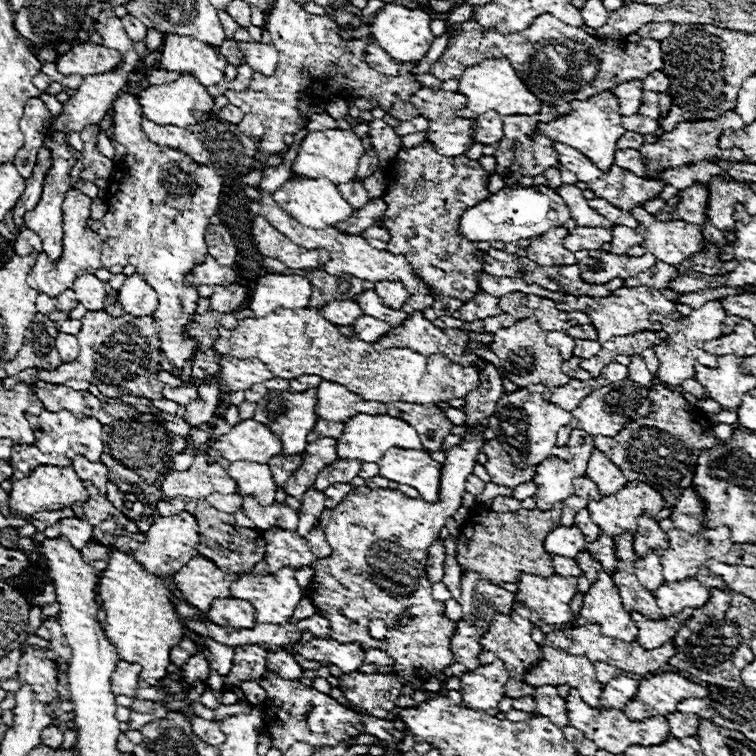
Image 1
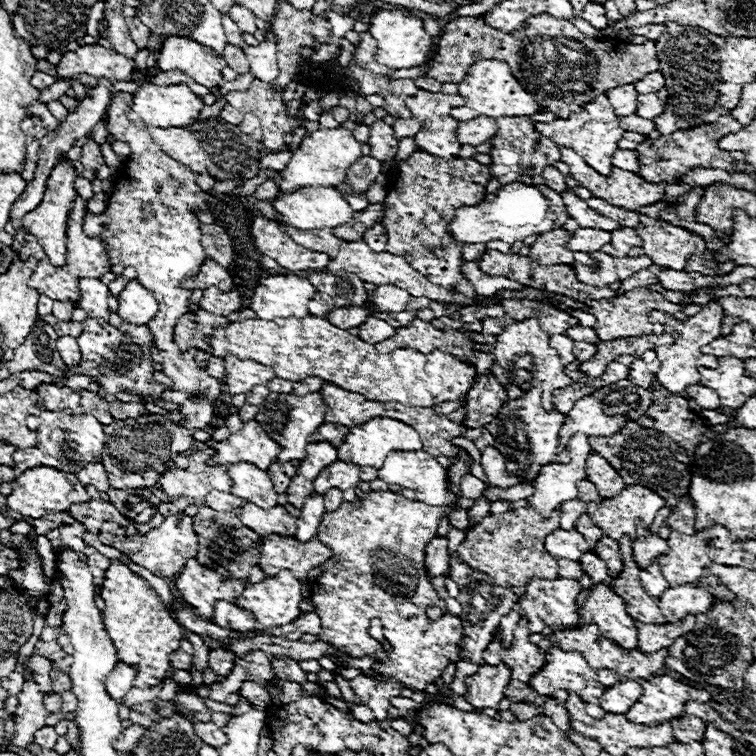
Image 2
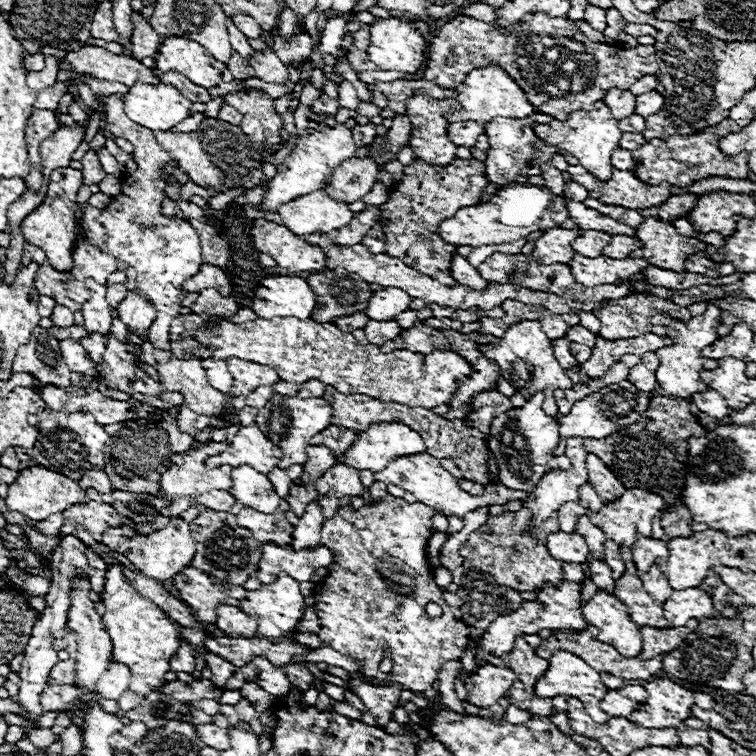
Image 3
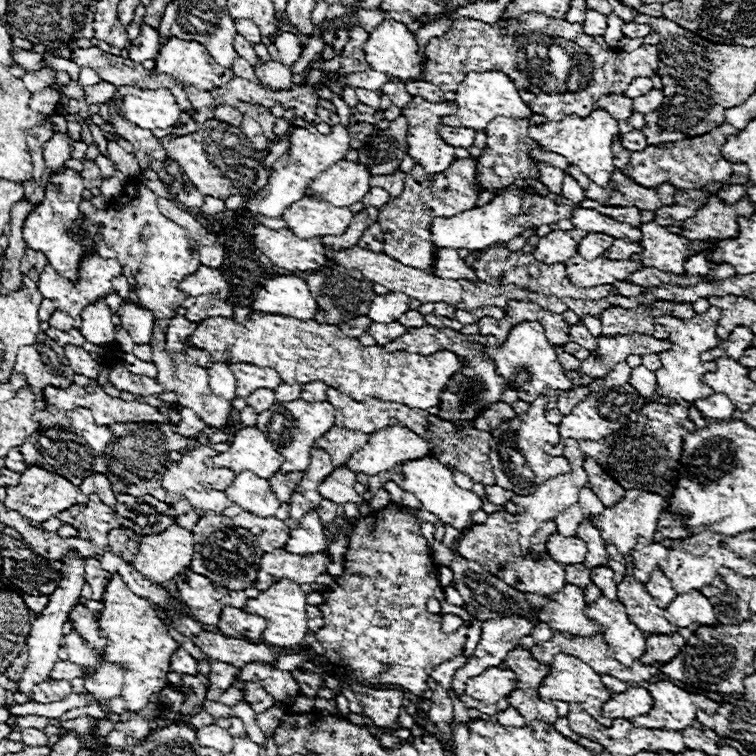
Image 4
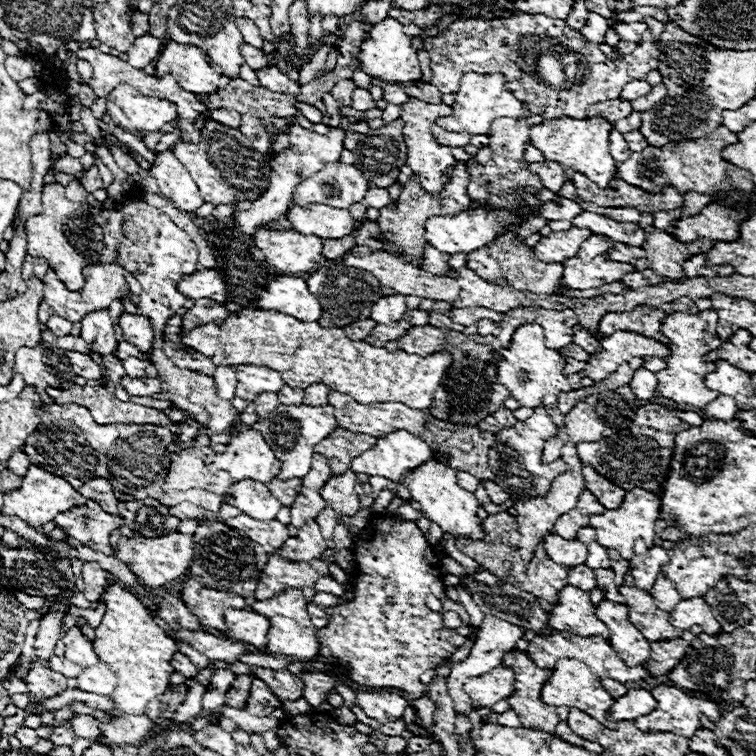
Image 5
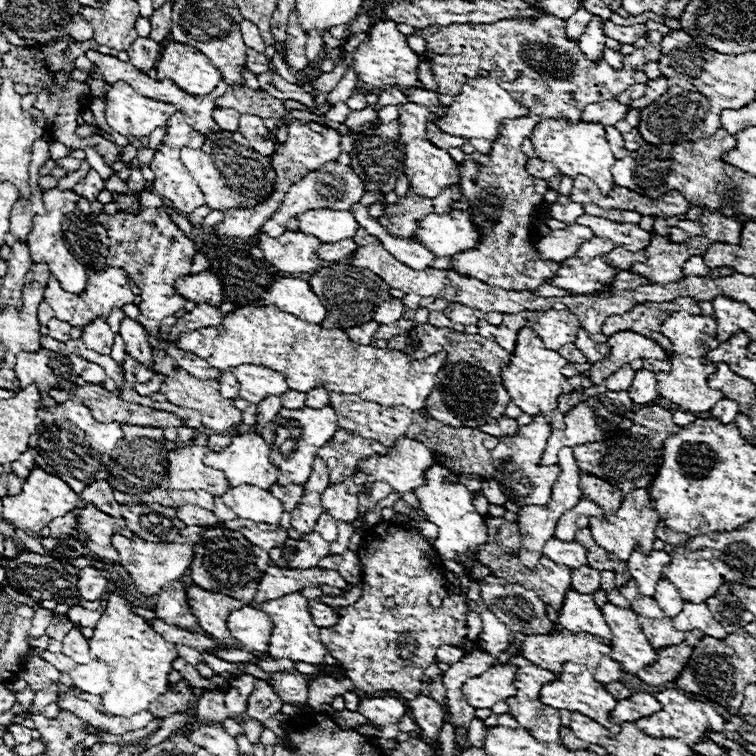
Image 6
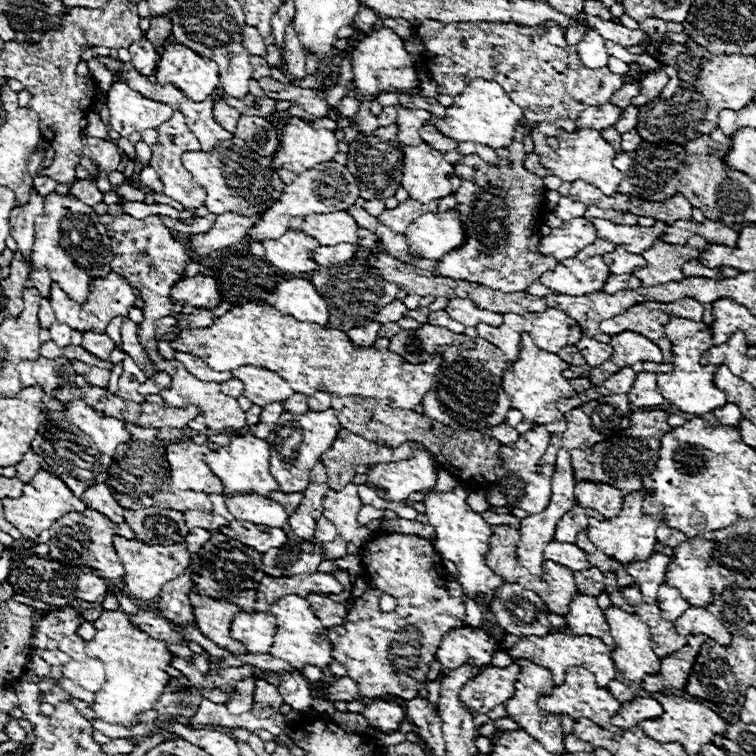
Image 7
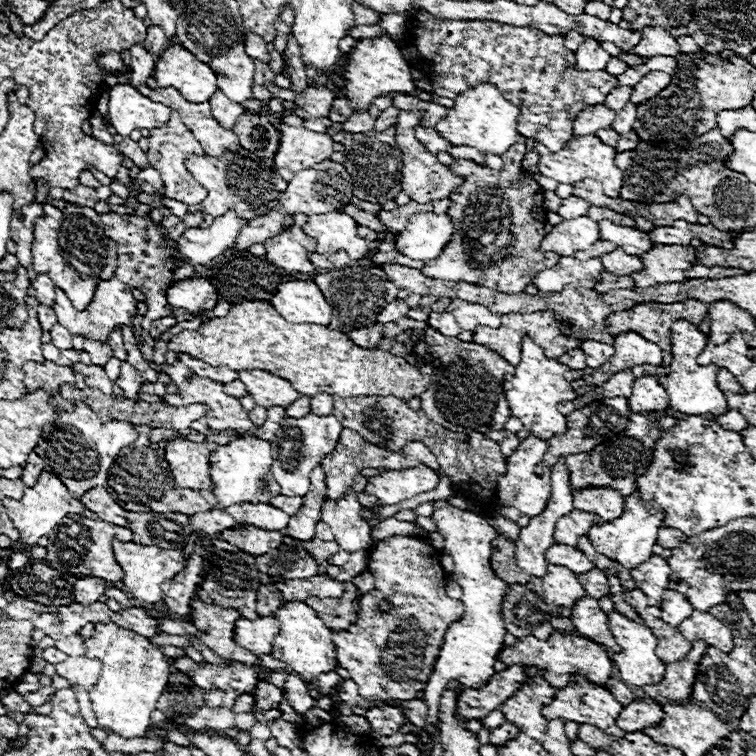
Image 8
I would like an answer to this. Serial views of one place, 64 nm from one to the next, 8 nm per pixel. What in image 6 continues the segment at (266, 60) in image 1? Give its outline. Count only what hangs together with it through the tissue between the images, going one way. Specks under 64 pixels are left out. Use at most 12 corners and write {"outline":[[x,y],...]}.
{"outline":[[276,72],[258,76],[260,88],[278,100],[296,100],[316,110],[316,100]]}

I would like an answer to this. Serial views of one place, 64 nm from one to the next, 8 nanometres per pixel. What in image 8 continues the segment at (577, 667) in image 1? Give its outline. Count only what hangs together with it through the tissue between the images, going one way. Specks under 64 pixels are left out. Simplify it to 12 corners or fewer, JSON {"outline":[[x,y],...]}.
{"outline":[[574,676],[542,708],[544,718],[592,724],[616,726],[622,704],[606,688]]}

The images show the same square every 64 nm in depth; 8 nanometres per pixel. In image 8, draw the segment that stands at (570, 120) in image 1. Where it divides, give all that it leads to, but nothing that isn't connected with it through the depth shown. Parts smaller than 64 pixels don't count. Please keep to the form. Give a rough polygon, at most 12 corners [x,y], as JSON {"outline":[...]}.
{"outline":[[572,136],[560,152],[536,142],[540,174],[558,184],[602,182],[618,198],[616,150],[592,136]]}

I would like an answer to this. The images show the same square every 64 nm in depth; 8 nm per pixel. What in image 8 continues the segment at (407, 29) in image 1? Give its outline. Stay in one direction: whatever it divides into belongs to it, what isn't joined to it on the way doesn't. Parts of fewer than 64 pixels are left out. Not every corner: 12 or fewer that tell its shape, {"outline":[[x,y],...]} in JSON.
{"outline":[[388,36],[358,40],[344,68],[354,112],[412,94],[410,64]]}

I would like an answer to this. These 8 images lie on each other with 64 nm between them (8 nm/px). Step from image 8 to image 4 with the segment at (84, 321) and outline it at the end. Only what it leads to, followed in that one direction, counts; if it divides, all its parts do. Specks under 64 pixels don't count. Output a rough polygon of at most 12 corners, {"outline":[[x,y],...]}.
{"outline":[[88,256],[80,282],[58,276],[50,264],[40,292],[56,310],[80,316],[88,304],[114,292],[122,274],[116,260]]}

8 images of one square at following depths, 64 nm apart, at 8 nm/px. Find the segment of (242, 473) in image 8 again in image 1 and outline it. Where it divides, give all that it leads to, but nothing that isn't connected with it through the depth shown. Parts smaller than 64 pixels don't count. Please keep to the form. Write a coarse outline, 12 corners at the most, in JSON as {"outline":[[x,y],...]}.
{"outline":[[244,420],[212,440],[210,462],[268,464],[282,444],[264,424]]}

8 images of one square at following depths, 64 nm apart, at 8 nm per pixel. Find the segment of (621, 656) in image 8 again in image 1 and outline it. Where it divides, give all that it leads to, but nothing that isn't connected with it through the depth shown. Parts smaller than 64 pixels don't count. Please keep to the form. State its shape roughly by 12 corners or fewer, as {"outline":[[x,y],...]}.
{"outline":[[606,572],[584,594],[576,620],[628,644],[638,628]]}

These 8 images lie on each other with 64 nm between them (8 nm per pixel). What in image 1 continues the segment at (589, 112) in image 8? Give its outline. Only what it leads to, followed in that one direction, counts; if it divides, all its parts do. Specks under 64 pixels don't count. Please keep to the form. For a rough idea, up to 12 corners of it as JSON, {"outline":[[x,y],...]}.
{"outline":[[640,82],[612,88],[622,116],[636,114],[642,102]]}

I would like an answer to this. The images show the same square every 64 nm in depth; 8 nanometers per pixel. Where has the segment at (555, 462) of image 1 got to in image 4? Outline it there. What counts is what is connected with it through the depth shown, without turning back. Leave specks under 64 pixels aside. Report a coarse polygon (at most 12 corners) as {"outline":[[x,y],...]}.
{"outline":[[568,438],[564,458],[572,470],[536,488],[532,496],[514,496],[520,546],[544,522],[578,502],[588,484],[584,456]]}

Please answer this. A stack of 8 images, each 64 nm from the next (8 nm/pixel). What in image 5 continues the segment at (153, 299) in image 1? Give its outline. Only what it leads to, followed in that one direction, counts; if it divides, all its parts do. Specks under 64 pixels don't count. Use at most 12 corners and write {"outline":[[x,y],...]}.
{"outline":[[140,314],[120,316],[124,340],[152,352],[152,328]]}

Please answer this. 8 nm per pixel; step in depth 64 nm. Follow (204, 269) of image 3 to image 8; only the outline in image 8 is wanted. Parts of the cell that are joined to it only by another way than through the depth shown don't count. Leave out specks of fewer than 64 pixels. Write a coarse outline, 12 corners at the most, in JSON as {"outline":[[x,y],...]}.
{"outline":[[204,278],[174,282],[166,300],[190,314],[214,310],[218,296]]}

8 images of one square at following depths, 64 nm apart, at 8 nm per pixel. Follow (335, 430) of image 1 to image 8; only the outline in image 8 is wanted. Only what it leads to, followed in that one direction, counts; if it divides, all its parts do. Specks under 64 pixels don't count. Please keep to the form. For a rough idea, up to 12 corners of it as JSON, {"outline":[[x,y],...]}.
{"outline":[[344,428],[322,460],[326,496],[338,500],[364,468],[438,470],[420,442],[388,452]]}

